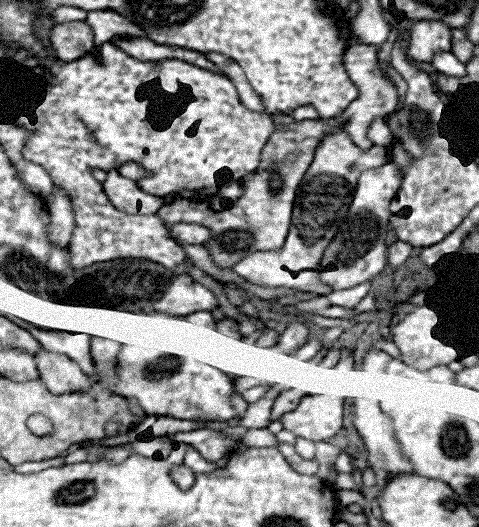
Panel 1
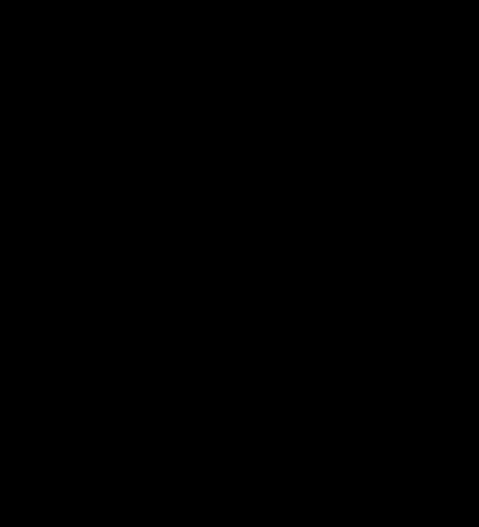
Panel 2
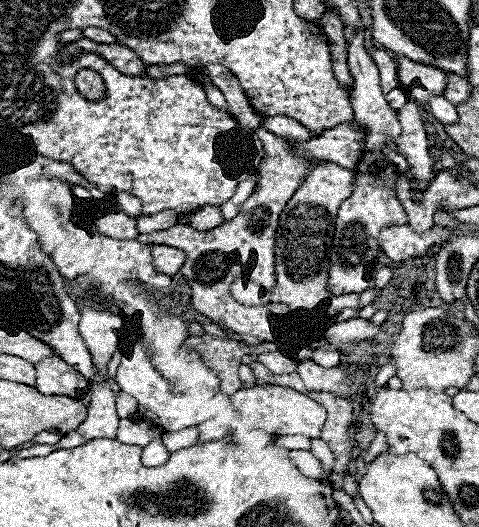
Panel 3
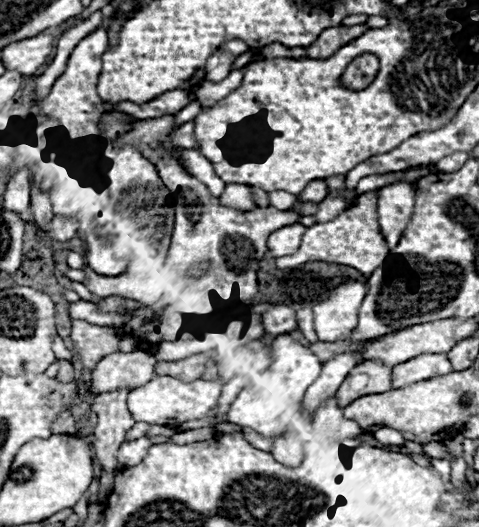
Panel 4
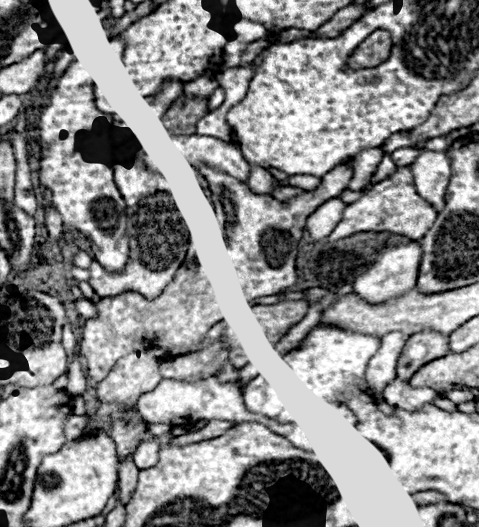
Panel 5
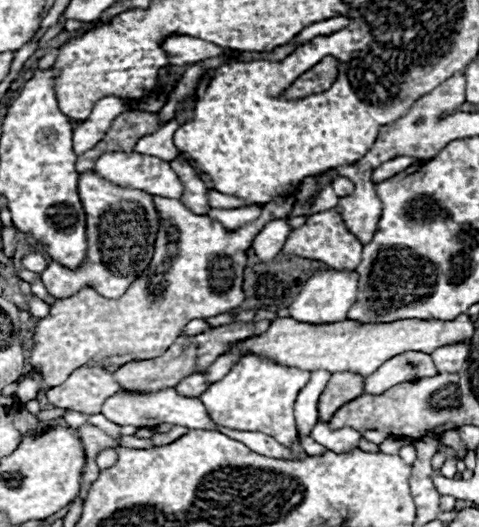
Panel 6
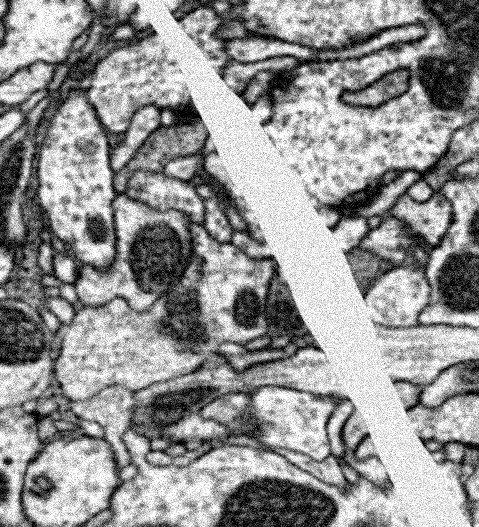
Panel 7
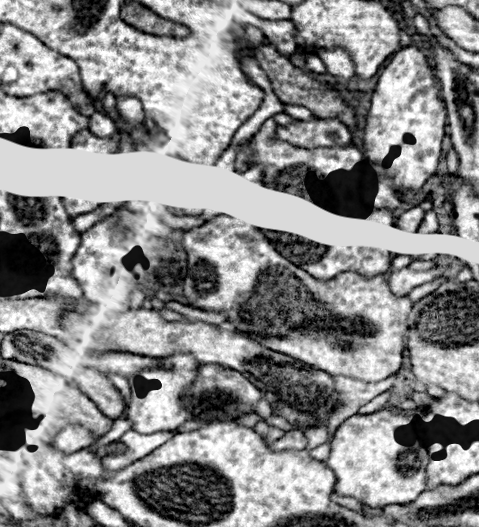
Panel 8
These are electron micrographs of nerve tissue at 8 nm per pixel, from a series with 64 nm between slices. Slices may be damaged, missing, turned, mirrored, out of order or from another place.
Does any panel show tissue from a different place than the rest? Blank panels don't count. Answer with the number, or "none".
none

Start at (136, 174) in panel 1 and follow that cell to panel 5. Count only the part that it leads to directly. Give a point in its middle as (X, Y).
(253, 250)

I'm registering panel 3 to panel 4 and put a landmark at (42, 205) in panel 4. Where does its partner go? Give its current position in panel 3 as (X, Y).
(419, 222)

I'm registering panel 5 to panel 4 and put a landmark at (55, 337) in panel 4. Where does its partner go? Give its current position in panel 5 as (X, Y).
(69, 344)

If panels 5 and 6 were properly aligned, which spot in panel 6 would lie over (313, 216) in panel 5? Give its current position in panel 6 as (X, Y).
(258, 240)

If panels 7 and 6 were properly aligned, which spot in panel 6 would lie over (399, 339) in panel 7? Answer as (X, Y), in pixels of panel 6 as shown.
(333, 333)

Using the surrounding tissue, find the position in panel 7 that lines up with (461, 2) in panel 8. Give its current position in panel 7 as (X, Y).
(23, 54)

